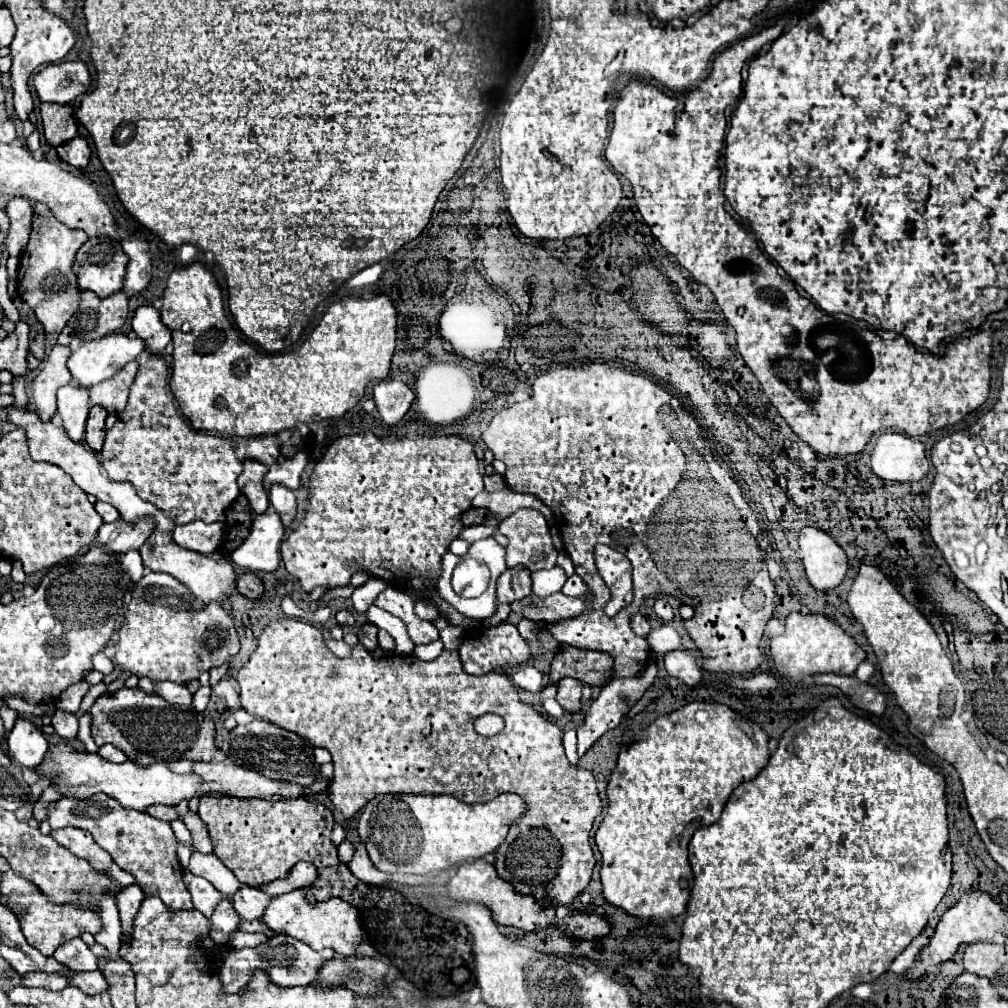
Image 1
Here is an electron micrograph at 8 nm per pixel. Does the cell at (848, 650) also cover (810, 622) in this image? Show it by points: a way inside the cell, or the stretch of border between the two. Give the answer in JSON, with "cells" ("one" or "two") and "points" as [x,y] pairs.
{"cells":"one","points":[[828,637]]}

